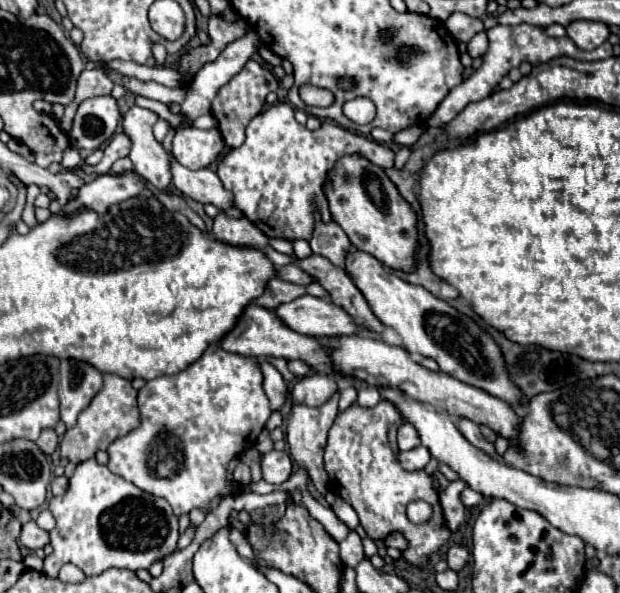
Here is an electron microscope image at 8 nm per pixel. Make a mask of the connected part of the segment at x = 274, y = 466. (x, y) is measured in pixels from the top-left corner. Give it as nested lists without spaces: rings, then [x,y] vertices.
[[[269,451],[261,455],[261,471],[267,483],[283,483],[293,471],[293,461],[285,451]]]

